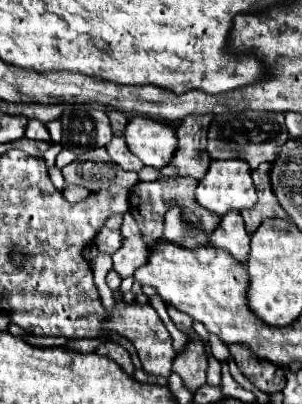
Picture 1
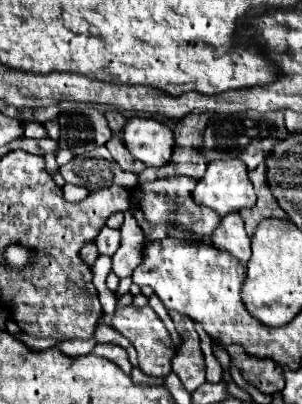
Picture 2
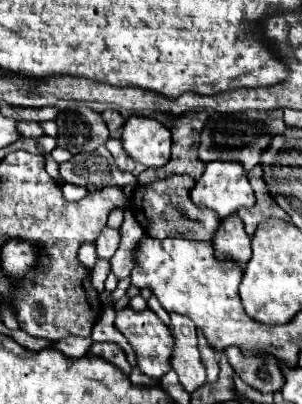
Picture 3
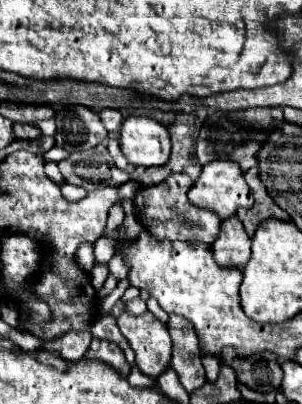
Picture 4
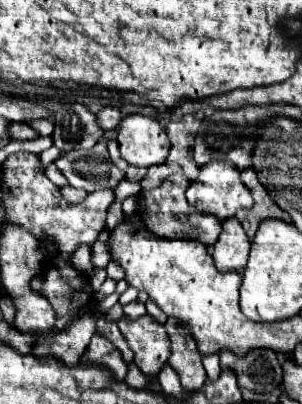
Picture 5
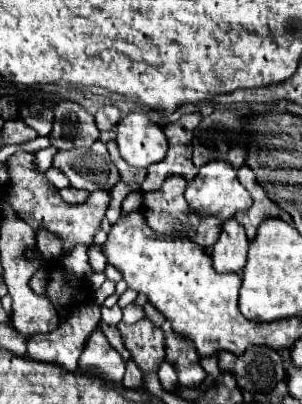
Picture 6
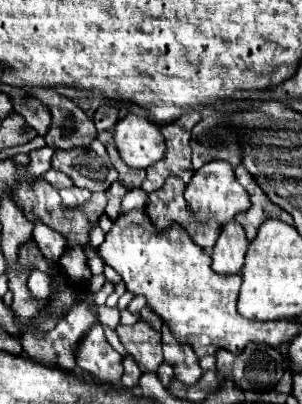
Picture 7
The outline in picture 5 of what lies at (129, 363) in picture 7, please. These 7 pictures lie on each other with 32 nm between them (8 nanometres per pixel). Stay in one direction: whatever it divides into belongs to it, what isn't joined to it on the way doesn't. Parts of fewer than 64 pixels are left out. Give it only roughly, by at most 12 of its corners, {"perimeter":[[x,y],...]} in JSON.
{"perimeter":[[134,364],[128,366],[126,384],[134,388],[148,388],[150,378]]}

